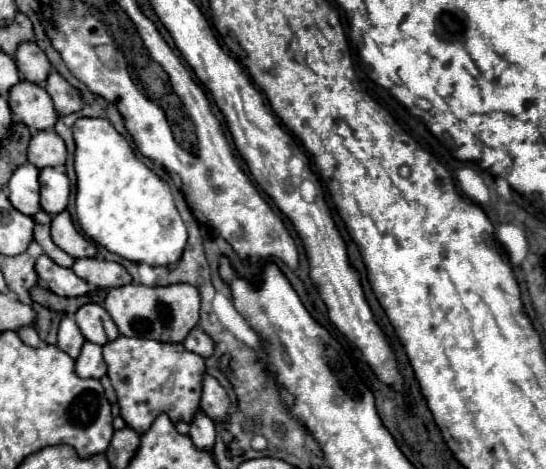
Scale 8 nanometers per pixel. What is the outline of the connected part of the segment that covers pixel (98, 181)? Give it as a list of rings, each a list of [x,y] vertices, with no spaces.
[[[81,117],[75,121],[73,125],[73,139],[75,139],[75,173],[77,173],[77,199],[75,199],[75,205],[77,205],[77,219],[79,219],[79,225],[81,229],[85,231],[87,237],[91,237],[93,241],[97,241],[99,245],[107,247],[109,251],[121,255],[123,259],[129,259],[129,261],[135,261],[135,263],[147,263],[147,265],[173,265],[181,259],[183,255],[183,249],[185,249],[185,243],[187,243],[187,227],[175,207],[175,201],[173,201],[173,195],[171,195],[171,187],[167,181],[163,181],[161,177],[157,177],[143,161],[137,159],[137,155],[133,153],[129,141],[119,135],[115,131],[115,127],[107,121],[107,119],[91,119],[91,117]]]

